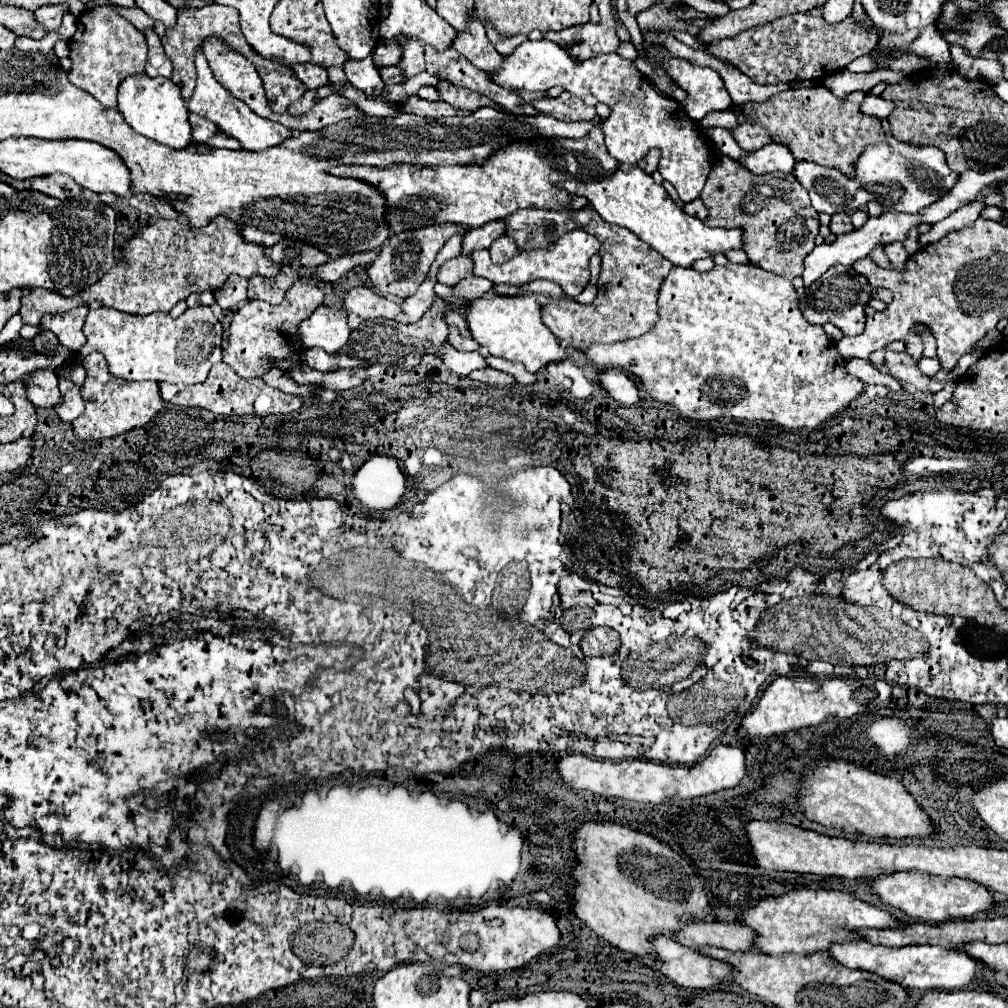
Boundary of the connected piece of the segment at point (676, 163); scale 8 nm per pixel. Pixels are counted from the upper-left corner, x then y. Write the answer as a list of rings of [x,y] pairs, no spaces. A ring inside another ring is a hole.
[[[527,40],[505,58],[493,80],[509,90],[525,88],[533,92],[545,92],[553,86],[563,86],[571,94],[593,94],[611,110],[611,114],[601,122],[609,154],[619,162],[633,166],[651,148],[659,148],[659,172],[677,188],[677,194],[683,202],[693,202],[701,196],[705,180],[719,158],[715,144],[703,136],[699,124],[693,122],[691,126],[691,118],[685,114],[683,106],[671,96],[659,94],[651,80],[639,72],[635,62],[621,58],[617,52],[595,56],[593,60],[573,60],[573,56],[569,56],[569,52],[565,52],[565,48],[559,44],[549,40]]]

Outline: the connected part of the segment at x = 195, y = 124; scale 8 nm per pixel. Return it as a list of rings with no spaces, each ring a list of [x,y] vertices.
[[[195,114],[189,116],[189,122],[191,122],[191,128],[193,128],[193,140],[199,142],[199,144],[207,144],[219,130],[213,122],[209,122],[201,116],[195,116]]]

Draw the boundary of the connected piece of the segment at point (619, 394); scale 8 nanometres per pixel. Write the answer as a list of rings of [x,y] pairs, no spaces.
[[[607,370],[599,378],[599,382],[605,386],[605,390],[611,394],[611,398],[621,406],[633,406],[641,400],[637,384],[617,370]]]

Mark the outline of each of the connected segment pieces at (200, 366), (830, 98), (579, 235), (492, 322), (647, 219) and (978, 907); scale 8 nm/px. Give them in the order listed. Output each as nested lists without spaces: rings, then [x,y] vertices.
[[[101,306],[99,310],[89,310],[85,320],[85,336],[87,342],[79,352],[75,352],[71,364],[81,366],[81,360],[89,352],[101,352],[107,358],[109,372],[123,380],[155,380],[189,386],[203,382],[211,366],[223,358],[223,326],[209,306],[187,308],[179,318],[171,318],[165,312],[133,316]]]
[[[791,88],[771,96],[767,102],[747,102],[745,106],[733,106],[739,116],[739,128],[733,130],[735,140],[747,152],[757,152],[767,144],[785,144],[797,160],[809,160],[821,166],[837,168],[845,176],[853,176],[855,160],[869,144],[885,142],[885,130],[881,120],[865,116],[861,112],[861,100],[865,92],[849,92],[845,98],[837,98],[829,88]]]
[[[573,230],[561,236],[559,242],[553,244],[551,248],[535,250],[535,252],[521,252],[519,256],[511,258],[507,264],[501,264],[501,266],[491,262],[487,250],[477,250],[471,254],[471,258],[475,260],[475,268],[473,268],[475,276],[483,276],[487,280],[493,280],[495,284],[505,282],[505,284],[519,286],[531,280],[545,278],[545,280],[559,284],[567,296],[577,296],[589,282],[589,258],[597,252],[599,252],[599,240],[593,234],[585,230]]]
[[[435,284],[435,292],[447,300],[447,304],[455,304],[461,314],[465,316],[473,338],[489,350],[491,356],[499,356],[505,360],[521,362],[529,372],[537,372],[541,366],[549,362],[565,360],[567,354],[559,346],[553,332],[541,322],[541,304],[535,294],[521,294],[521,296],[499,296],[499,294],[483,294],[475,300],[459,300],[453,294],[451,286]]]
[[[633,166],[629,172],[617,170],[613,176],[603,180],[565,182],[561,186],[575,196],[585,196],[605,222],[629,228],[653,250],[665,256],[673,266],[691,268],[695,260],[709,258],[713,254],[725,254],[729,250],[743,250],[743,232],[739,232],[739,228],[709,228],[703,220],[685,214],[683,208],[671,200],[665,188],[655,184],[653,178],[637,166]]]
[[[911,870],[911,872],[895,872],[891,876],[879,876],[873,882],[873,892],[889,906],[895,906],[903,912],[913,912],[909,916],[921,918],[927,922],[947,922],[947,920],[965,920],[973,918],[975,914],[989,912],[995,908],[993,890],[983,888],[975,880],[961,880],[961,878],[937,878],[927,872]]]

